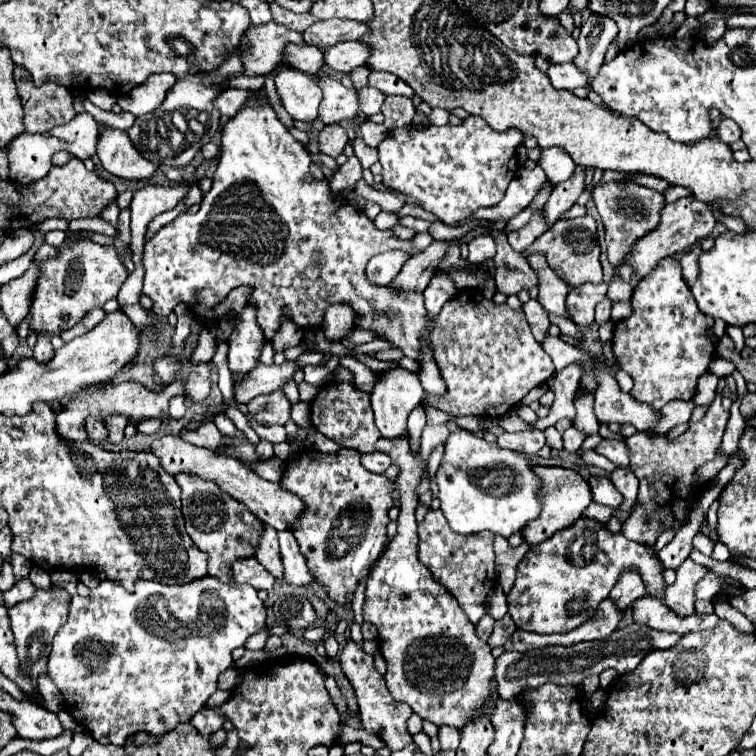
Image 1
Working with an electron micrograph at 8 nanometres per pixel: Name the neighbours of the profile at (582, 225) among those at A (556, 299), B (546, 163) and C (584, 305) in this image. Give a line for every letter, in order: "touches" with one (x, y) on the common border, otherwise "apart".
A: touches (550, 267)
B: apart
C: touches (586, 283)

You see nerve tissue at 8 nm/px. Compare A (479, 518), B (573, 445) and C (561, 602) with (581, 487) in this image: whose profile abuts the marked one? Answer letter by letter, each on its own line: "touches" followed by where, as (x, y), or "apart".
A: touches (540, 497)
B: apart
C: touches (555, 532)

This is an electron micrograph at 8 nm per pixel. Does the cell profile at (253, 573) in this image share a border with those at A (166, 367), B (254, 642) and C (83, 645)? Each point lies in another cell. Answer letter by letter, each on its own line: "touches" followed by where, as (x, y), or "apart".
A: apart
B: apart
C: touches (248, 584)

